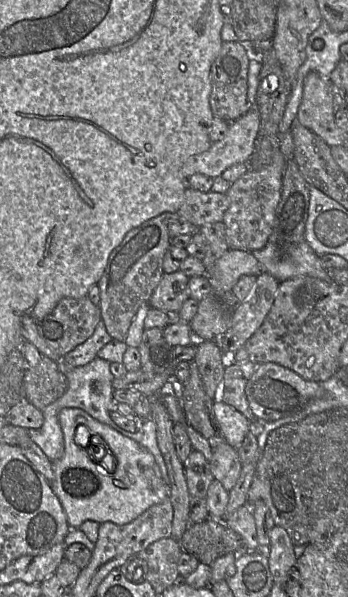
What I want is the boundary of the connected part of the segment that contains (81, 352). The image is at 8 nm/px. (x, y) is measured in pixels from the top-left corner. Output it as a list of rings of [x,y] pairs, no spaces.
[[[100,320],[90,338],[56,361],[58,363],[58,370],[68,371],[86,365],[95,359],[98,351],[112,340],[106,330],[105,324]]]

